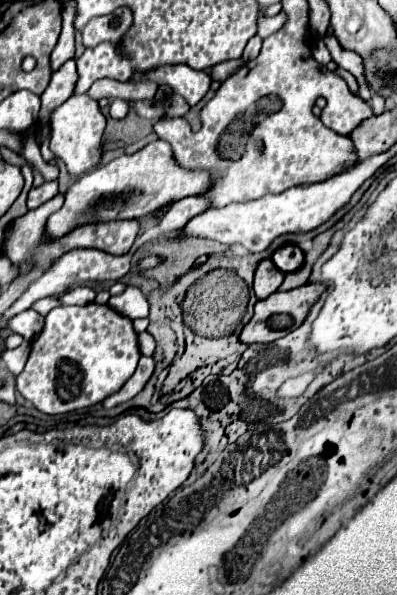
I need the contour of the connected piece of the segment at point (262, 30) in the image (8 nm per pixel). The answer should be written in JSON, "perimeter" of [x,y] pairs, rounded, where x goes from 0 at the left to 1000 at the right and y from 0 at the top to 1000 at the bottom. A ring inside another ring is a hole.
{"perimeter":[[[655,29],[655,39],[650,39],[650,59],[655,59],[660,66],[670,66],[675,59],[695,55],[715,39],[720,39],[720,32],[675,32],[675,29]]]}

